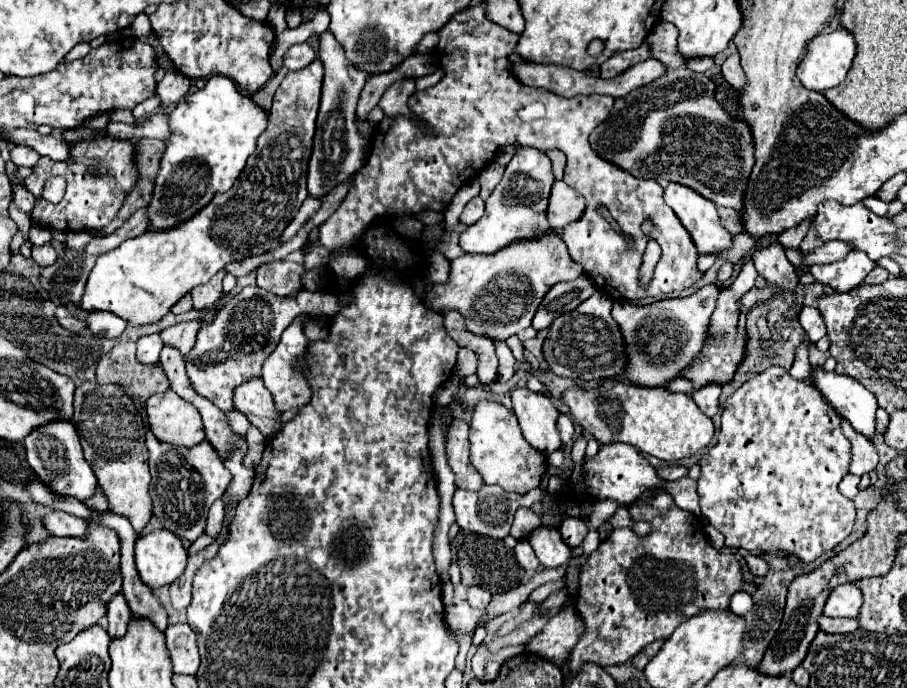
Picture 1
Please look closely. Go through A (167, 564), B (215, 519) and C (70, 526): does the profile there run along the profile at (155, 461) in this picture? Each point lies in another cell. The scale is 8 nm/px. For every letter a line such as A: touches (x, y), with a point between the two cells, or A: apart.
A: touches (173, 533)
B: touches (207, 515)
C: apart

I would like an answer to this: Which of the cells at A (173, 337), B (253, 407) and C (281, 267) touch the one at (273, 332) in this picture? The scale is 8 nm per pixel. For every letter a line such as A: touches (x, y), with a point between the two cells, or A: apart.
A: touches (195, 339)
B: touches (238, 385)
C: touches (275, 293)

